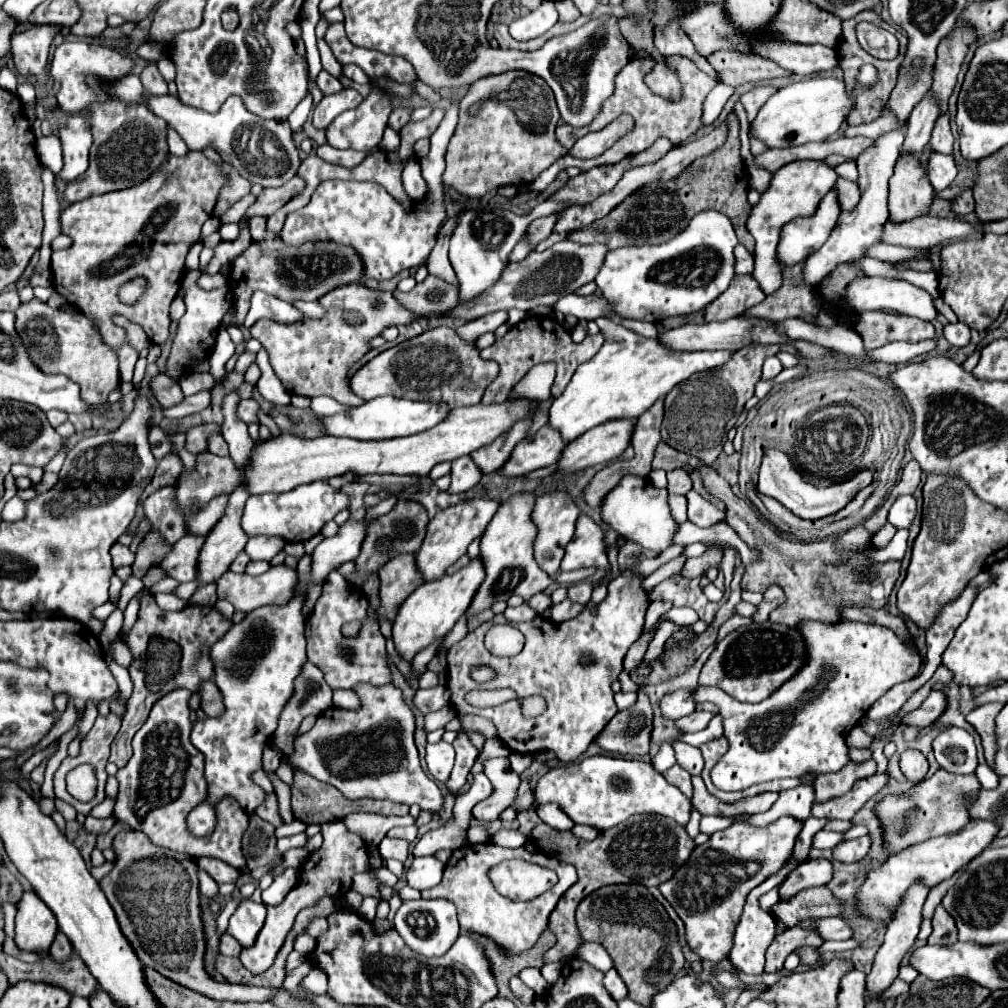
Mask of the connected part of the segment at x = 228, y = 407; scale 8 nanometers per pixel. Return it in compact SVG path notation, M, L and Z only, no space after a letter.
M229 393L225 397L225 403L223 403L225 423L223 423L221 431L223 431L223 439L229 445L231 459L237 465L245 465L249 461L249 453L253 449L253 439L247 433L247 425L241 423L241 421L237 421L237 417L235 417L237 403L239 403L239 397L235 393Z

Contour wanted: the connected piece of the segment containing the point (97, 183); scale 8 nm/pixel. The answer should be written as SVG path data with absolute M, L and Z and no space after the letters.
M121 101L91 105L91 163L89 169L67 185L63 191L65 203L75 203L93 195L103 195L119 189L127 189L149 179L165 159L169 157L167 147L167 123L155 117L145 105L127 105Z

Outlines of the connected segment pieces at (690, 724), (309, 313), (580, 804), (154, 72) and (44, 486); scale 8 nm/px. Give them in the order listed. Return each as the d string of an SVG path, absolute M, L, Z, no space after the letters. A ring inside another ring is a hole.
M693 713L693 715L677 719L675 727L679 729L679 733L693 733L693 731L705 729L711 719L713 719L713 713Z
M293 301L295 309L299 309L305 317L311 317L311 319L319 319L323 317L323 307L319 307L317 303L307 303L307 301Z
M605 755L587 757L579 763L559 765L545 773L537 787L533 789L533 801L537 805L557 803L563 813L569 815L575 823L591 825L599 831L611 829L627 821L635 813L659 813L675 819L681 825L687 825L691 813L691 801L667 779L653 771L647 761L625 761Z
M151 61L143 71L141 71L141 83L145 85L145 91L151 95L165 95L167 93L167 83L161 77L157 63Z
M45 472L39 484L33 484L32 488L38 493L44 493L52 488L59 480L59 475L52 472Z

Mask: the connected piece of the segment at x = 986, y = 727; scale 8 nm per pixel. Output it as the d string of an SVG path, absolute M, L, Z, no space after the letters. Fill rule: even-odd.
M985 703L969 713L965 719L977 729L983 739L984 756L987 764L994 768L994 757L997 751L997 735L995 735L995 717L1001 711L1001 703Z

